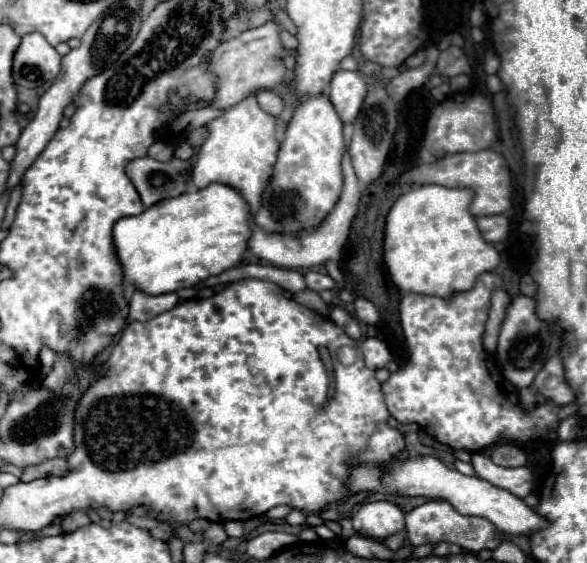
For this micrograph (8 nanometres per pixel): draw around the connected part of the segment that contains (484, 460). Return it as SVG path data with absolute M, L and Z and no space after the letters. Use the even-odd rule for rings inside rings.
M473 454L473 468L479 478L483 478L499 488L505 488L519 498L525 498L535 492L533 472L527 466L503 468L503 466L493 464L491 458L485 454Z

